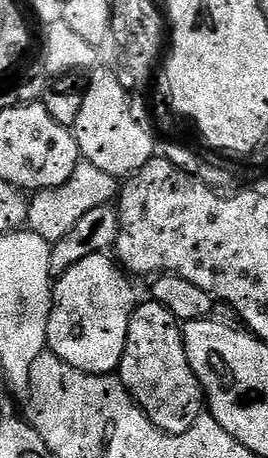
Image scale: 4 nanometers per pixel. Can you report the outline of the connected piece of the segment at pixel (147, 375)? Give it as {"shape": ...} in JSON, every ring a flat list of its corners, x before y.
{"shape":[[140,301,131,313,127,343,117,377,153,425,167,434,184,434,193,428,198,418,204,417,205,395,191,370,179,319,160,302,146,301]]}

